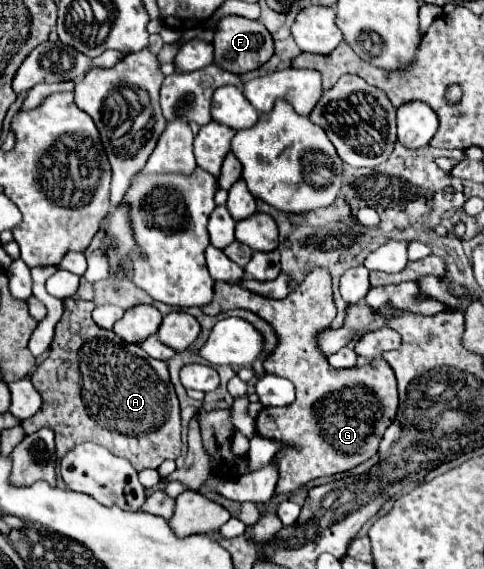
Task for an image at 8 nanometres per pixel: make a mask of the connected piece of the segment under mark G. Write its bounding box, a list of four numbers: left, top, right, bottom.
[202,269,398,493]

